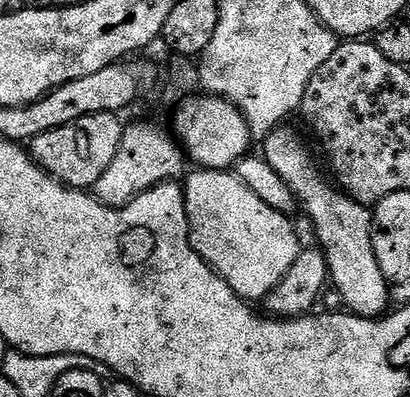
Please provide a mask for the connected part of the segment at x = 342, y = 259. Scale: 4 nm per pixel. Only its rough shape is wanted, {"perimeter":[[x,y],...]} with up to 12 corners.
{"perimeter":[[281,125],[262,157],[312,218],[331,286],[353,315],[389,310],[373,212]]}

